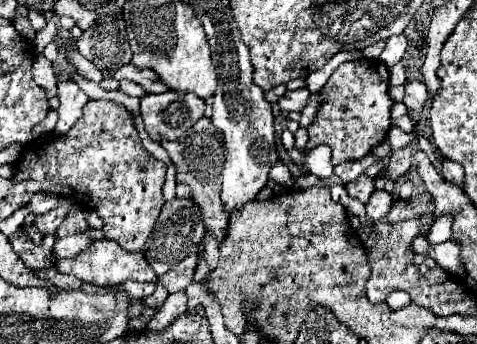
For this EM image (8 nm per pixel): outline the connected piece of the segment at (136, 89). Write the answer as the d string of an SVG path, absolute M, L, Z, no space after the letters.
M122 80L120 82L120 90L126 92L126 94L130 94L130 96L136 96L136 98L144 98L146 96L146 90L140 84L128 82L128 80Z

